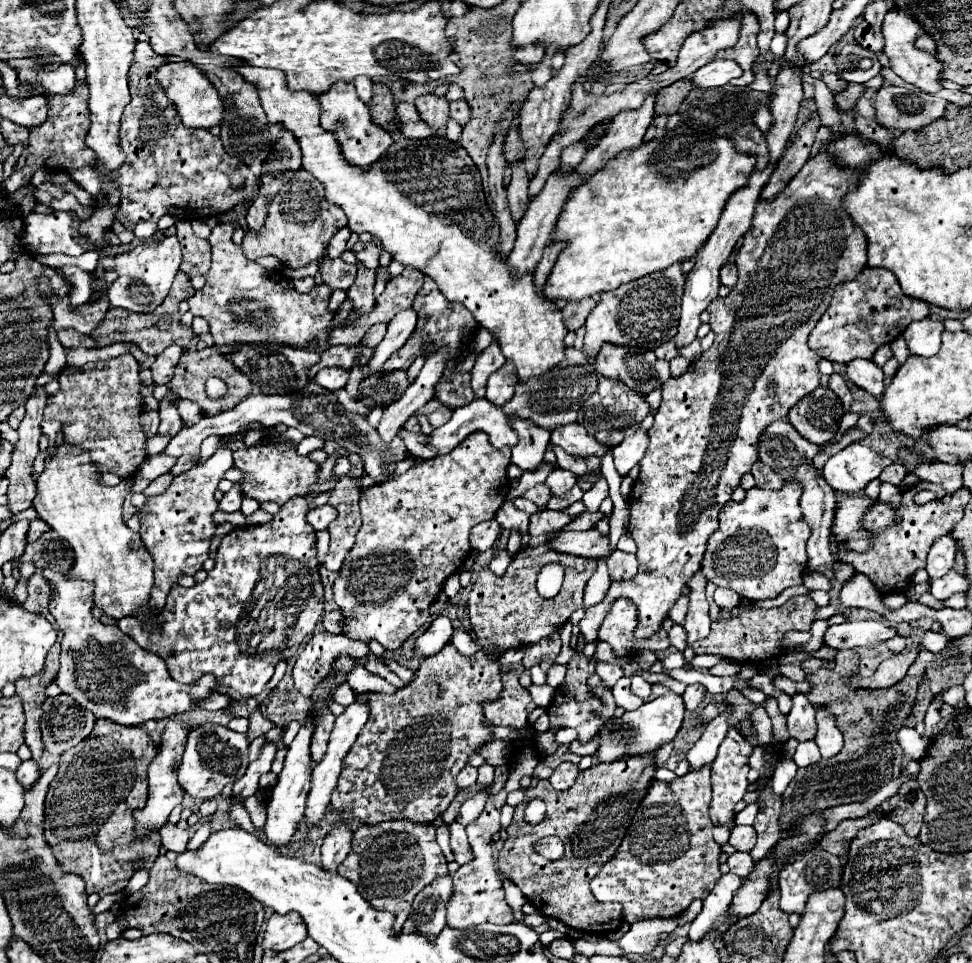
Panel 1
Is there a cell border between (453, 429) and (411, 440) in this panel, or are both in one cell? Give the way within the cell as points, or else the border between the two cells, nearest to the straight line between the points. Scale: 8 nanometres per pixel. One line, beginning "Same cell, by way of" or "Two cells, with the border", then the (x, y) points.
Two cells, with the border (427, 436), (427, 443), (433, 448), (433, 451), (437, 452), (437, 455)

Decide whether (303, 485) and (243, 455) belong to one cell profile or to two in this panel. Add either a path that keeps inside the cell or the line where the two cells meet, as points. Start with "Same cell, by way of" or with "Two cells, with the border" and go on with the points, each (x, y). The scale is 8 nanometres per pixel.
Same cell, by way of (301, 472), (282, 475)

